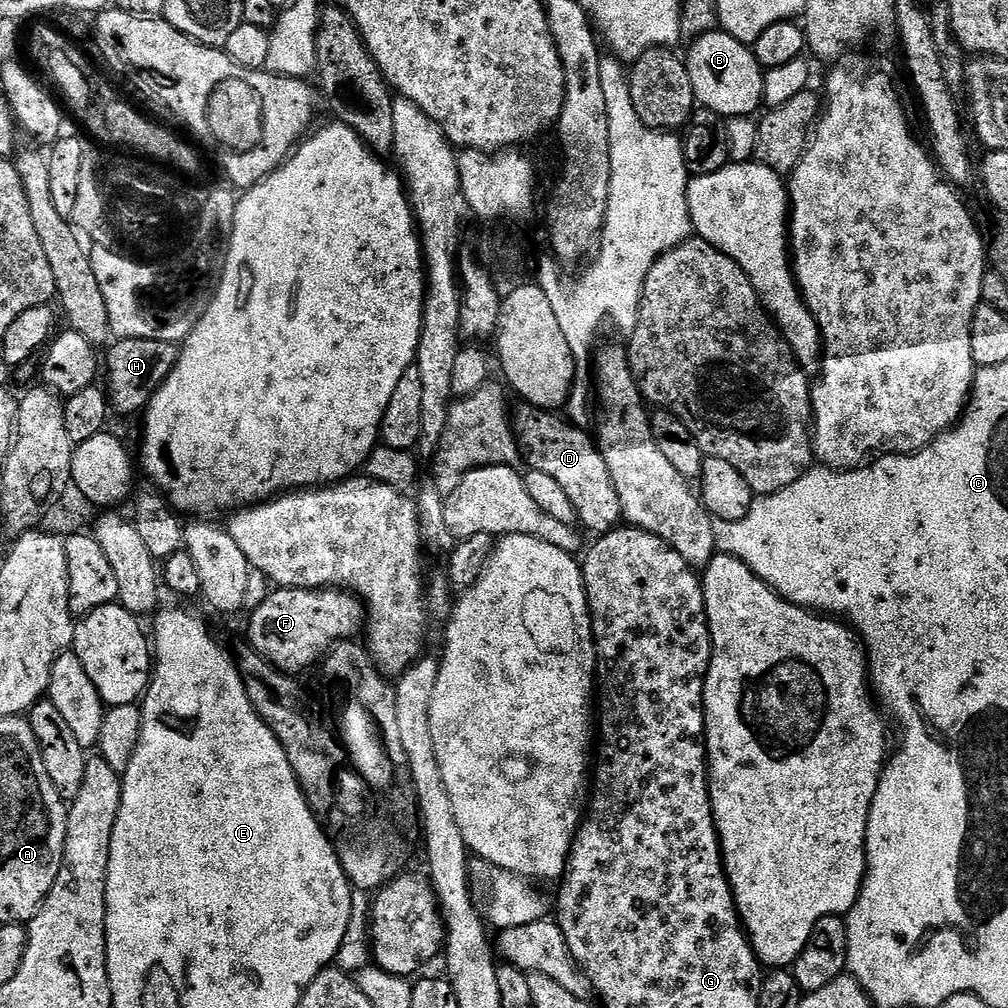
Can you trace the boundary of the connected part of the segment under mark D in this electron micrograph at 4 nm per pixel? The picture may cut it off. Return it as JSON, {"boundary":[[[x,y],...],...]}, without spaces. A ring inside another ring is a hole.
{"boundary":[[[522,406],[524,408],[515,409],[514,412],[514,431],[516,439],[520,441],[521,453],[526,457],[527,463],[532,468],[542,470],[546,474],[550,474],[550,478],[558,481],[558,486],[562,486],[562,490],[566,490],[566,494],[570,498],[570,502],[574,502],[576,507],[576,520],[579,521],[585,529],[596,532],[592,534],[603,534],[612,531],[621,523],[622,513],[620,511],[620,499],[618,498],[618,490],[614,486],[614,478],[610,476],[610,466],[606,466],[606,458],[602,458],[597,441],[592,440],[580,428],[575,428],[571,419],[563,420],[560,414],[552,410],[543,408],[534,408],[531,406]]]}

